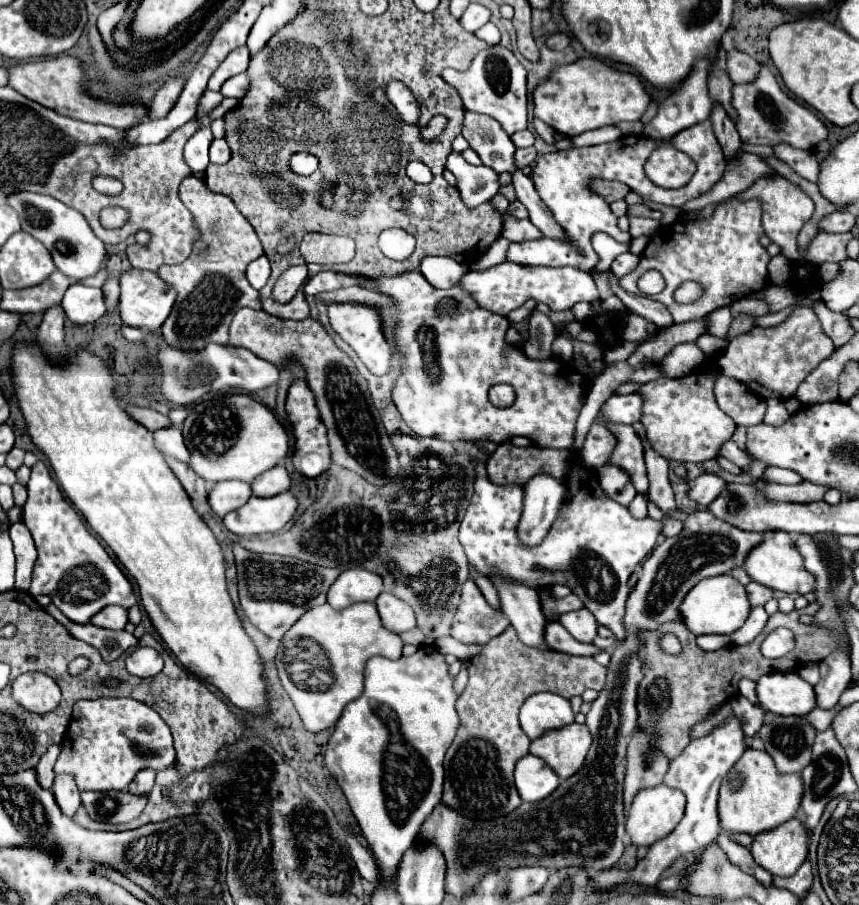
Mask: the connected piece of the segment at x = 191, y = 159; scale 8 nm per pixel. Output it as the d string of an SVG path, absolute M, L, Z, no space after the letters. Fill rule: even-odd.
M197 118L197 120L203 122L203 128L189 138L189 142L185 144L185 150L183 150L183 152L185 152L185 154L183 154L185 164L191 168L193 174L205 172L205 168L207 168L207 164L209 164L209 154L207 154L207 150L209 150L209 144L211 144L211 140L213 140L211 128L209 128L211 120L209 120L209 118Z

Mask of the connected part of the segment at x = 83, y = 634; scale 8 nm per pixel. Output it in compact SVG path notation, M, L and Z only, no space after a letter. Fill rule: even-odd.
M47 606L45 608L51 616L57 618L57 622L61 622L63 626L67 626L67 630L71 634L75 634L75 638L95 646L103 660L107 662L113 662L115 658L119 658L125 650L129 650L131 646L137 646L137 638L127 632L127 630L107 630L107 628L97 628L97 626L91 626L91 624L75 624L71 622L67 616L63 616L57 606Z

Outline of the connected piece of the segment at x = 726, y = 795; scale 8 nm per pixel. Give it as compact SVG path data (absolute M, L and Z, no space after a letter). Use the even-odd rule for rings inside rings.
M745 750L739 762L731 768L731 774L723 778L723 790L719 792L719 818L727 832L759 834L781 826L791 820L803 798L803 780L799 774L781 774L773 758L765 750Z

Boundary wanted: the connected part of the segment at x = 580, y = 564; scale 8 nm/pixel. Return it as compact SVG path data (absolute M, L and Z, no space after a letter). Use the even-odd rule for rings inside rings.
M579 462L569 468L567 498L559 510L559 518L555 520L555 526L551 526L543 544L535 550L519 546L519 540L515 538L515 526L521 510L523 488L495 486L487 478L485 464L479 466L475 494L459 528L459 540L469 562L485 576L499 572L537 590L549 584L565 584L571 590L577 590L577 596L601 626L609 628L617 638L623 638L623 614L629 596L627 580L635 566L641 564L655 548L661 526L667 518L661 522L651 518L635 520L625 506L611 502L611 498L603 494L597 474L579 466Z

